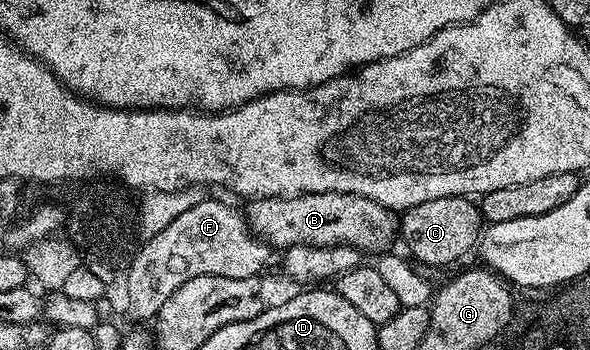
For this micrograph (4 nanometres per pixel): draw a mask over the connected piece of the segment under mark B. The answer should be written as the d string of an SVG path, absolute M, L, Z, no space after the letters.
M302 193L298 197L259 197L245 206L244 216L250 230L267 245L278 251L291 249L293 245L351 245L363 251L385 250L390 236L396 229L390 226L391 214L372 199L351 193Z

